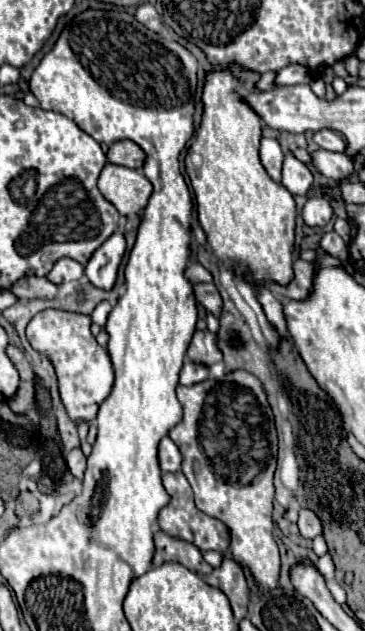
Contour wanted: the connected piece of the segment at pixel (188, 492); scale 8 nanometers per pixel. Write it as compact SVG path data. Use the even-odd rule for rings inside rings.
M164 472L162 484L164 484L166 492L170 494L168 506L164 506L158 514L158 526L164 534L172 536L174 540L194 544L202 554L208 552L208 550L220 550L222 552L230 546L230 530L218 518L212 518L212 516L208 516L208 514L204 514L202 510L196 508L192 488L190 488L190 484L188 484L188 480L182 472Z

